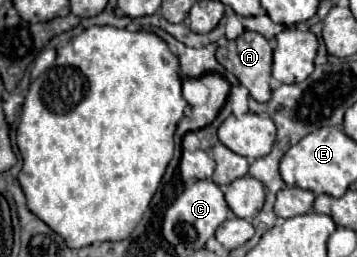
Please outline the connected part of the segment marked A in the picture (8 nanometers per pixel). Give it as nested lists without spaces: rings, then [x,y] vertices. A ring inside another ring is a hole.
[[[247,30],[239,38],[219,46],[215,56],[227,72],[237,76],[257,102],[267,102],[271,98],[269,80],[273,50],[261,34]]]

